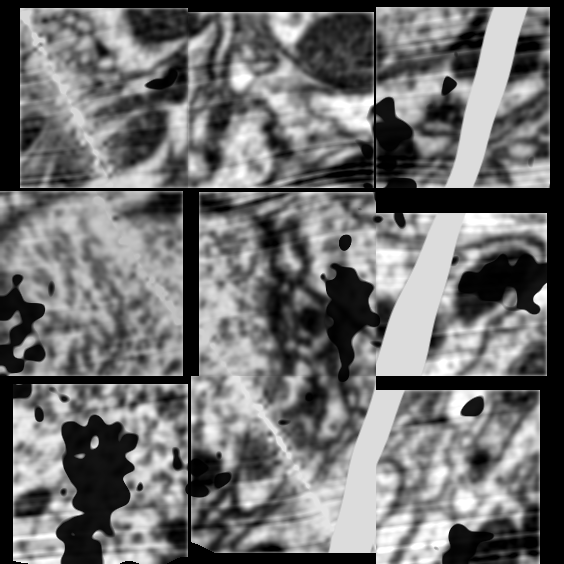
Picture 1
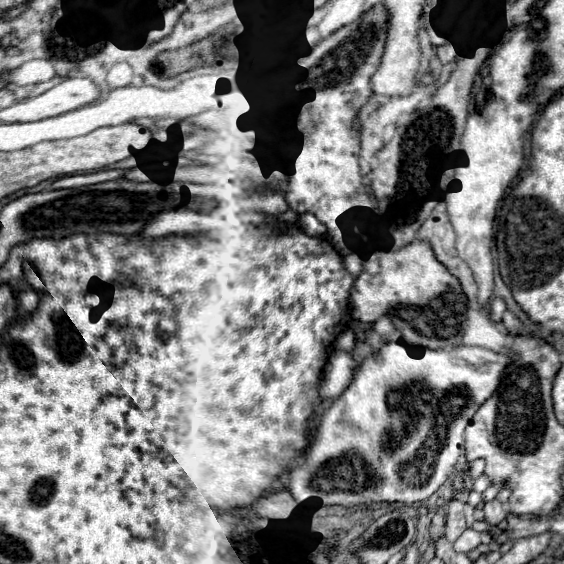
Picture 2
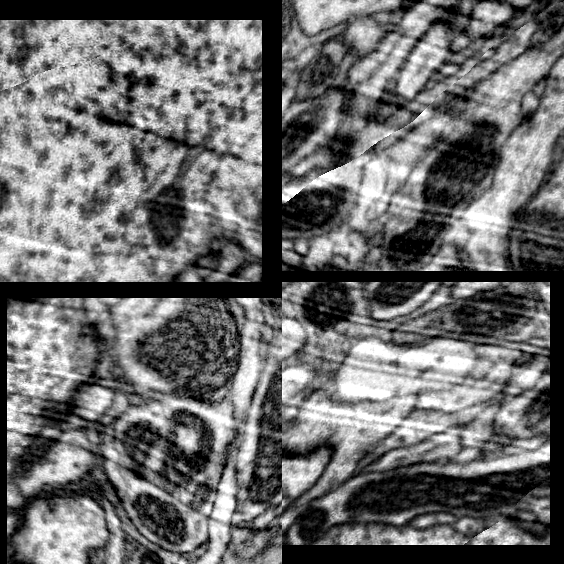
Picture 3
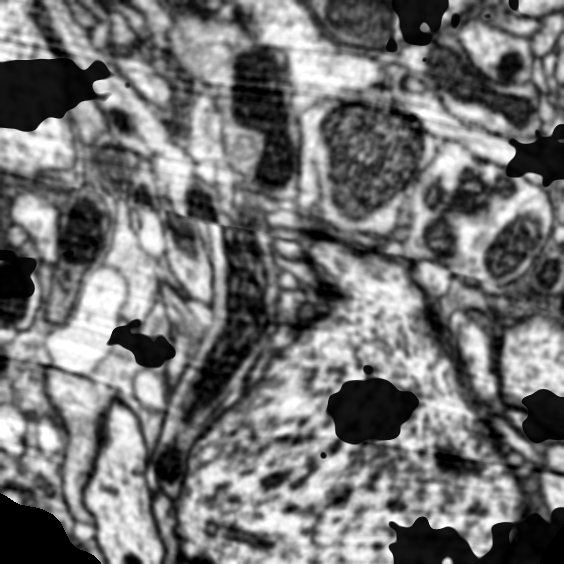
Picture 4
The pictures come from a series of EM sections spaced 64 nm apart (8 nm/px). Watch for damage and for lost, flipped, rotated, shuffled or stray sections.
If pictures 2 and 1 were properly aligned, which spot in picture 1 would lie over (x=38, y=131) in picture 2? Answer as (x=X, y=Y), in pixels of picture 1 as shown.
(x=380, y=561)

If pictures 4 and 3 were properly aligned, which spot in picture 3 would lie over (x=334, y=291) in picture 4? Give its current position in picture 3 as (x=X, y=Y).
(x=24, y=314)

